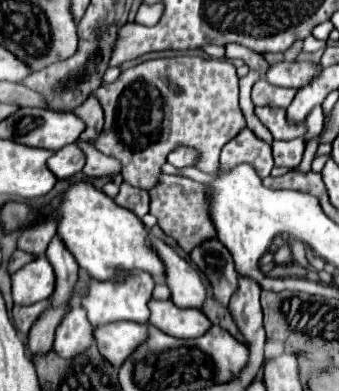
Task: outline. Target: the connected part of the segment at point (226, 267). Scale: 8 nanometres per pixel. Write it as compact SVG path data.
M216 236L208 238L190 252L190 260L206 274L214 296L222 304L228 304L238 286L238 272L234 270L234 260L226 246L222 246Z

